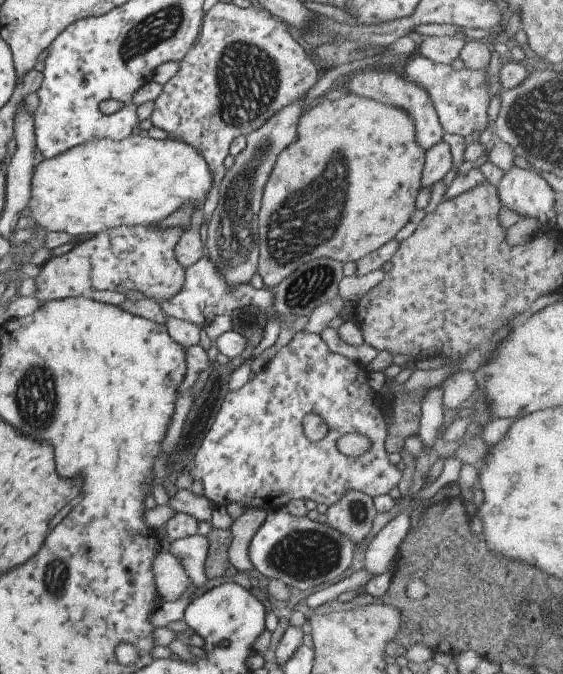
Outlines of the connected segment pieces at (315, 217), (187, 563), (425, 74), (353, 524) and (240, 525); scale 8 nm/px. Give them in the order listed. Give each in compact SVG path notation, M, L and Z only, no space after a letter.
M345 93L340 98L337 98L337 100L321 98L317 104L315 103L315 105L309 107L303 114L300 114L293 142L280 152L262 190L258 210L258 259L256 272L261 276L264 287L272 288L277 286L287 275L290 275L291 272L298 269L305 262L312 261L313 259L325 257L326 259L333 259L344 264L347 261L356 261L364 257L367 253L378 249L393 239L395 234L407 224L409 216L411 216L412 211L415 209L415 196L419 192L423 165L424 150L415 140L412 116L402 108L386 105L353 93Z
M197 534L171 541L168 548L196 587L203 586L207 581L204 575L207 550L207 539Z
M419 54L407 56L401 63L395 63L404 69L403 74L413 82L420 84L429 95L433 103L438 121L443 132L467 136L472 132L482 132L487 120L486 110L489 102L488 90L485 86L486 68L481 71L468 71L467 69L452 70L449 65L435 63Z
M347 491L336 503L321 509L326 516L325 524L329 528L340 532L343 536L348 537L354 544L354 548L357 542L361 542L371 532L371 522L373 522L373 518L377 513L371 499L359 491Z
M248 507L229 526L231 542L227 548L227 559L238 571L253 572L252 564L247 558L247 548L251 537L263 524L266 514L265 510Z

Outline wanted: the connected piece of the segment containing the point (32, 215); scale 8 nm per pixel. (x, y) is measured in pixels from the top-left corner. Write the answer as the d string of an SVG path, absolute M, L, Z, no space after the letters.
M129 134L121 140L113 140L110 138L91 139L87 143L78 144L76 147L70 148L68 151L51 157L50 159L43 159L41 162L33 165L32 175L30 176L30 195L27 201L26 207L29 210L29 216L27 217L29 223L34 223L34 226L39 226L47 232L62 232L67 233L69 236L91 236L91 234L97 234L108 228L117 228L120 226L131 225L151 225L153 223L159 223L162 218L171 214L176 208L179 208L181 204L187 202L195 202L196 208L193 210L194 216L198 216L205 196L211 188L211 176L207 172L207 165L204 161L203 154L199 156L191 145L187 145L177 141L171 141L168 139L158 140L152 139L146 136L139 136L139 134Z

